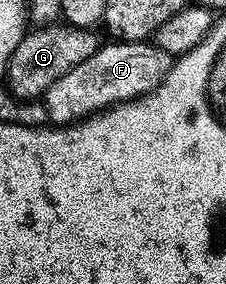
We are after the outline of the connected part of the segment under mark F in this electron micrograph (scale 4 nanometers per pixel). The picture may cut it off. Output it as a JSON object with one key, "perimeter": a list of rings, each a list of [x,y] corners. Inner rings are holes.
{"perimeter":[[[116,40],[102,45],[83,64],[75,64],[71,72],[59,76],[43,96],[49,113],[49,122],[54,127],[65,128],[80,123],[90,116],[99,115],[118,103],[131,103],[142,95],[149,95],[172,69],[174,55],[163,52],[152,41],[119,42]]]}

